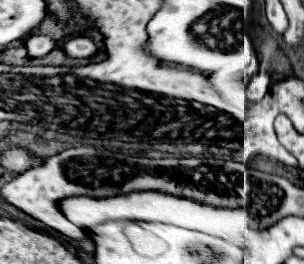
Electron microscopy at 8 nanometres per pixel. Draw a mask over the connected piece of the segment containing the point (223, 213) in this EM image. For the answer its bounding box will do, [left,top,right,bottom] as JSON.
[60,191,250,247]

